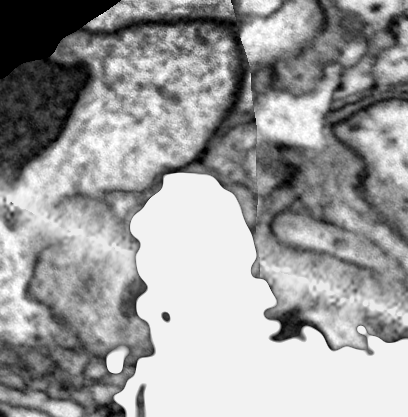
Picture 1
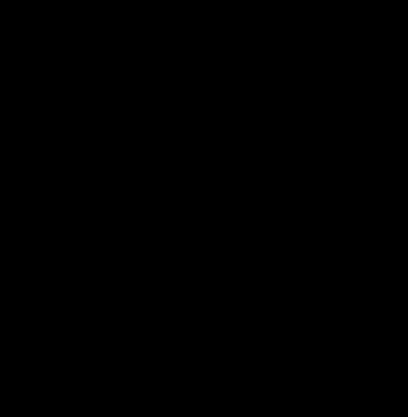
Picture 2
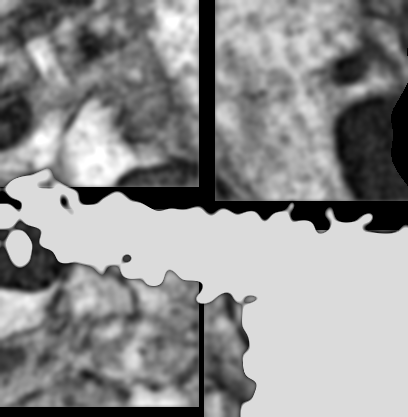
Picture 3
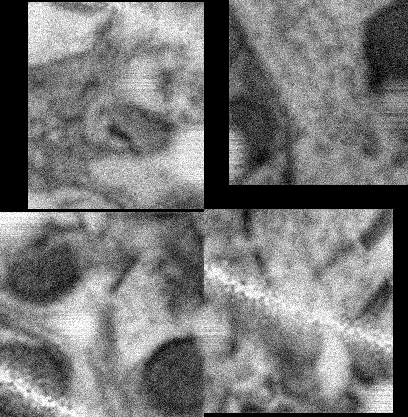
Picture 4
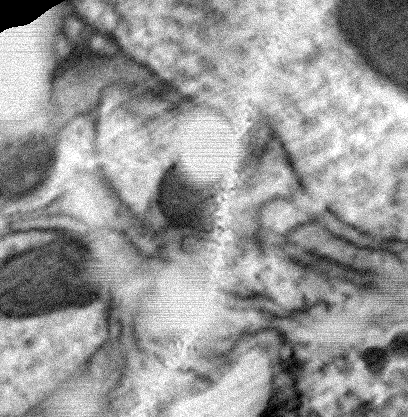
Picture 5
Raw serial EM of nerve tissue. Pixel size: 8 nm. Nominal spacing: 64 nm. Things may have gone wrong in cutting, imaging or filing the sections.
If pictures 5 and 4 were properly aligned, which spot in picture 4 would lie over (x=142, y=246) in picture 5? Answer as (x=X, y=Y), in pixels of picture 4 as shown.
(x=112, y=398)

